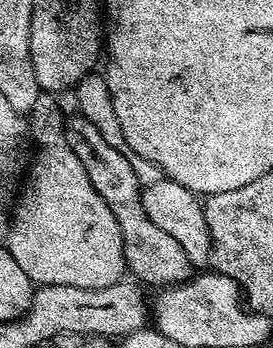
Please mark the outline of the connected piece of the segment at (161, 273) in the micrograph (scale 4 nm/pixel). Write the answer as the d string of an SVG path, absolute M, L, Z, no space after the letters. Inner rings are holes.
M68 117L65 122L67 143L69 148L73 148L77 160L81 160L85 176L89 176L89 184L97 188L97 196L101 196L101 200L109 204L109 212L113 212L113 217L117 219L130 277L138 280L144 287L155 286L154 288L177 286L188 281L193 274L189 256L185 256L185 248L181 248L181 244L177 244L173 236L161 232L161 228L157 228L157 224L153 224L153 220L145 216L143 192L137 176L133 176L133 164L129 164L126 156L117 152L113 144L105 144L101 132L88 118L74 117Z

